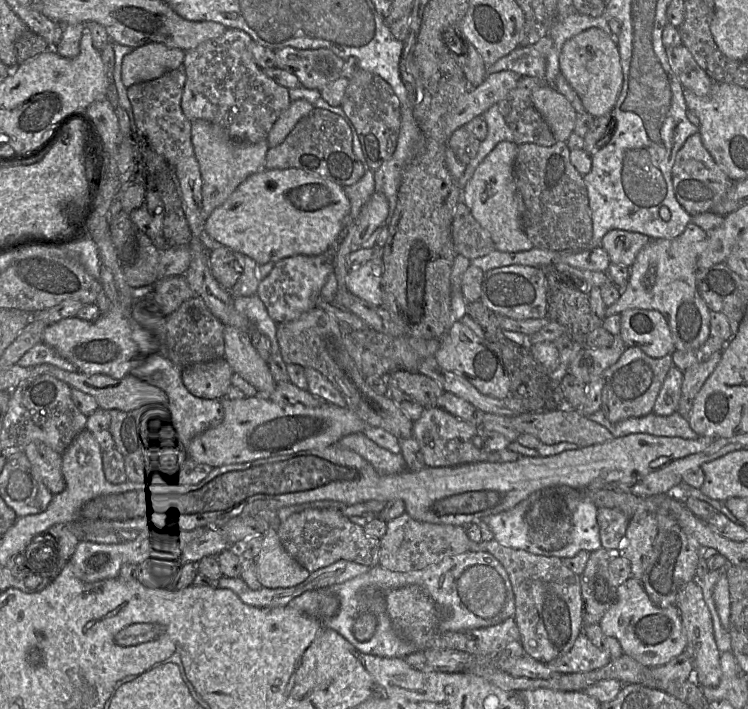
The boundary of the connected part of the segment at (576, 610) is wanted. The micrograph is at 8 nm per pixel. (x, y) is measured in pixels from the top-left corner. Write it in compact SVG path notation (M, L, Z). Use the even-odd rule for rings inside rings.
M496 539L483 540L478 545L500 561L509 575L515 597L513 618L525 653L543 663L567 653L584 627L579 575L566 567L558 557L507 547Z

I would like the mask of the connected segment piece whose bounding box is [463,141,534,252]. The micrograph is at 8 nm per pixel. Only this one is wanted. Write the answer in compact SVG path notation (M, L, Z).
M499 142L477 166L463 190L463 201L490 234L495 250L501 252L527 251L534 247L522 227L523 201L513 174L517 152L518 145L515 142Z

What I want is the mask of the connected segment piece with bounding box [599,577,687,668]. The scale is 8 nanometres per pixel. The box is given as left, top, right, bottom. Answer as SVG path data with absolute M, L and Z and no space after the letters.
M633 577L618 586L617 601L603 615L599 625L606 636L618 640L624 654L649 668L665 665L687 647L687 638L677 606L655 605L645 592L641 581Z

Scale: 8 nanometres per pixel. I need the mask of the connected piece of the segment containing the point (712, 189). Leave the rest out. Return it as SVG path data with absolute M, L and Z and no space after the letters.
M700 132L689 136L678 151L672 168L672 180L677 200L692 216L710 212L732 184L731 179L704 147Z

